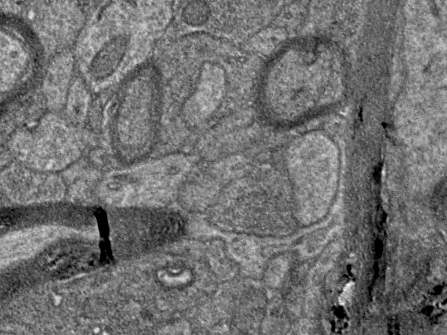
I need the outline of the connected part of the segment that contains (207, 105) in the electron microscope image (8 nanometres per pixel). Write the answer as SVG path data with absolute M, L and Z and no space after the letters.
M204 62L192 93L182 105L182 118L189 127L202 126L218 109L226 94L224 69L212 62Z

